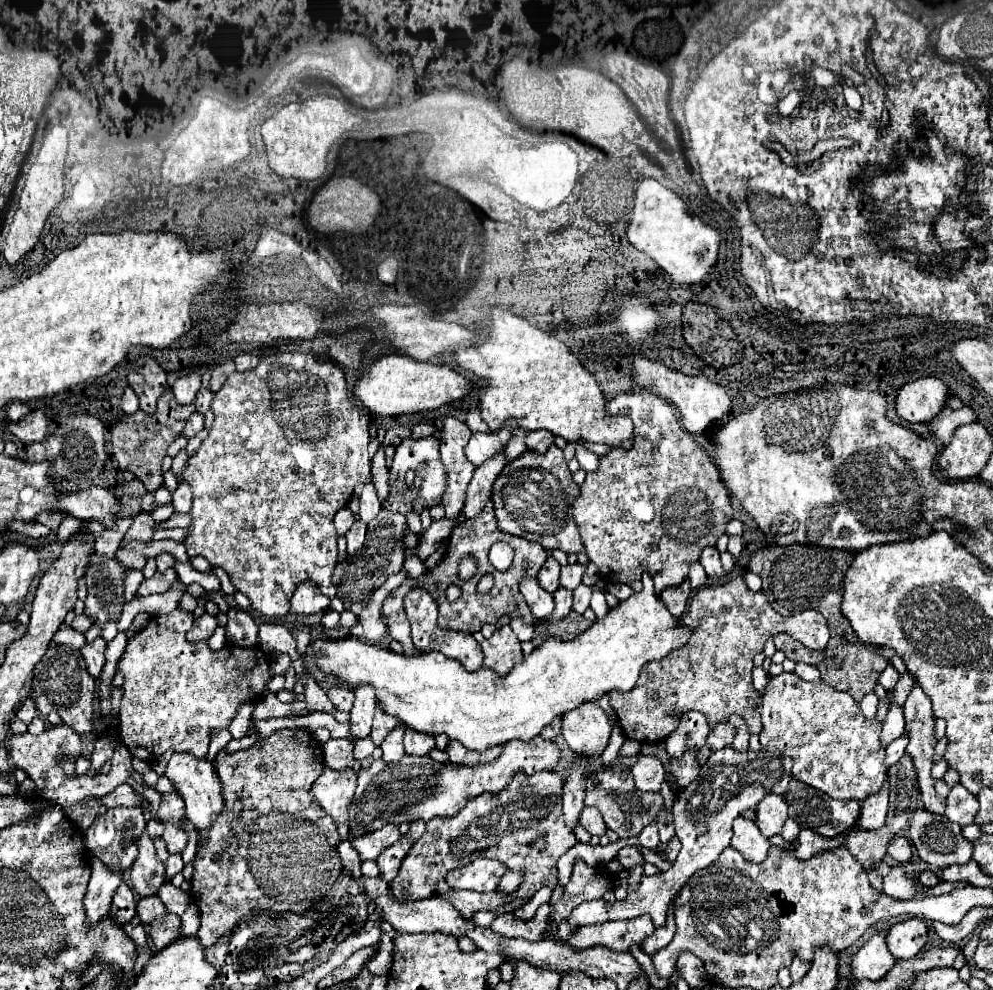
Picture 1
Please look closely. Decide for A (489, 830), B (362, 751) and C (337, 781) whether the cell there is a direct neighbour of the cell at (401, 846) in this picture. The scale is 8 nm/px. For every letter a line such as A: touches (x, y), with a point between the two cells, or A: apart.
A: touches (401, 863)
B: apart
C: apart

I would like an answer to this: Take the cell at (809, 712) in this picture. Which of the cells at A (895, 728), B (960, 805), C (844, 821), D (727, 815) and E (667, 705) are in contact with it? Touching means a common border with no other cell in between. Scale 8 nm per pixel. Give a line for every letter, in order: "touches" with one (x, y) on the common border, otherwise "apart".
A: touches (879, 737)
B: apart
C: touches (819, 790)
D: touches (784, 754)
E: touches (761, 714)

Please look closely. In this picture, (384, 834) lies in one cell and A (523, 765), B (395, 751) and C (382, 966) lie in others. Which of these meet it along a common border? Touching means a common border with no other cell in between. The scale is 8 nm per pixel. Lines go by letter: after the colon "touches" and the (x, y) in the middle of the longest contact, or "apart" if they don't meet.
A: touches (374, 830)
B: apart
C: apart

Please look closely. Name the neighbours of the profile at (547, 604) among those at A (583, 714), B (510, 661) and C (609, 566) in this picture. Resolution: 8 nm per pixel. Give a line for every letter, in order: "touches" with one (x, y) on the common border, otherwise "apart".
A: apart
B: apart
C: apart

